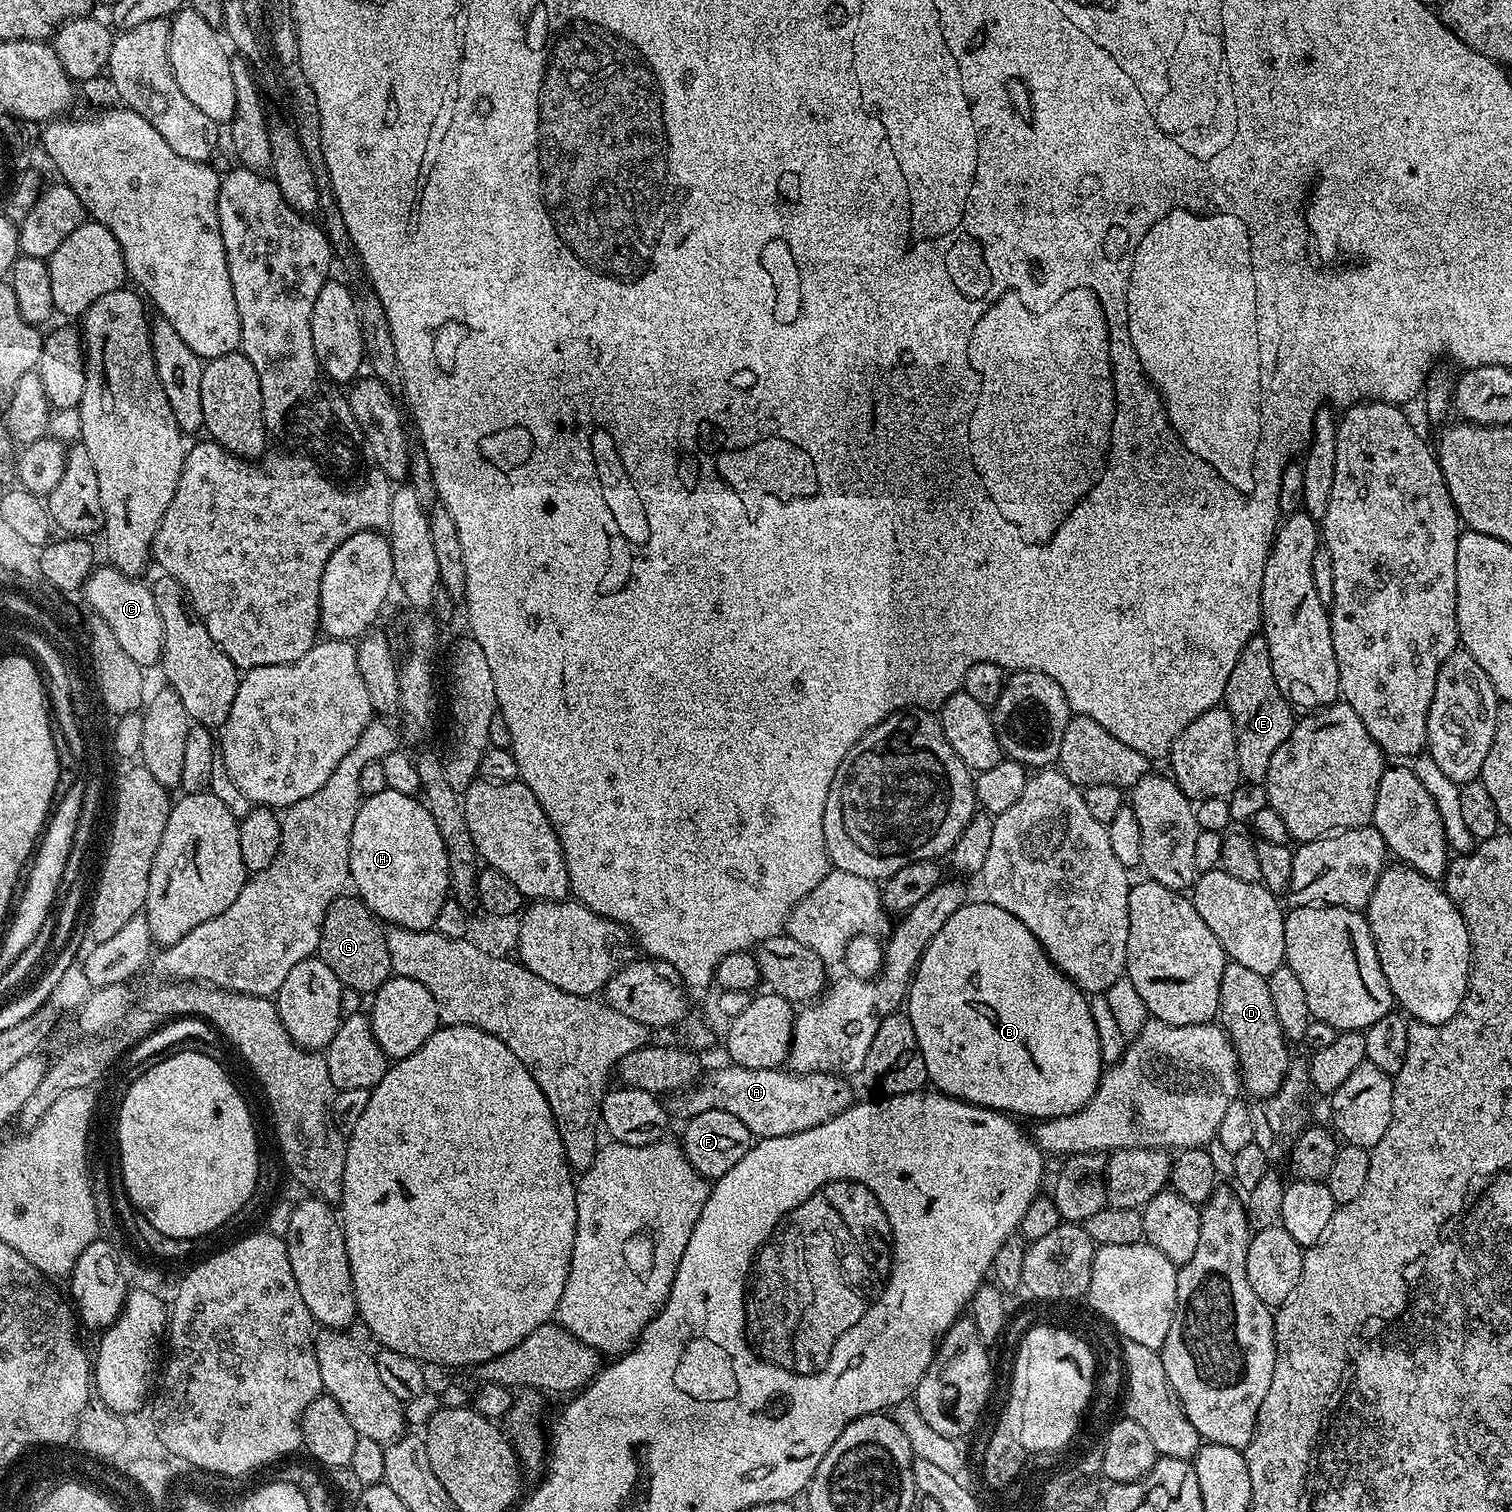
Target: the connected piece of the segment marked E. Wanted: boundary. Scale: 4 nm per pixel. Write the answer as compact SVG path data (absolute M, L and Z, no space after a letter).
M1262 634L1254 635L1242 650L1238 662L1234 666L1234 674L1230 674L1230 682L1226 682L1226 690L1222 701L1228 709L1230 718L1234 718L1236 745L1238 746L1238 766L1241 777L1252 784L1264 782L1270 770L1270 760L1274 750L1290 738L1292 728L1297 722L1293 705L1278 690L1278 682L1274 678L1274 666L1270 662L1270 646Z

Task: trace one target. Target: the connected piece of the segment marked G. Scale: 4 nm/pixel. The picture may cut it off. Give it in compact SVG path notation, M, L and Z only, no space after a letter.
M352 894L342 895L330 902L326 910L320 935L319 958L326 962L326 966L330 966L330 970L334 970L334 974L338 974L343 987L353 988L361 994L375 994L393 975L385 931L385 925L373 916L363 900Z

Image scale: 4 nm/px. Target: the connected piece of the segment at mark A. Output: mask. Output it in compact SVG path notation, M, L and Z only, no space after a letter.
M727 1066L720 1068L703 1077L699 1082L691 1085L690 1090L681 1090L669 1095L666 1100L666 1111L669 1117L681 1116L681 1121L688 1121L691 1116L706 1114L706 1110L726 1110L726 1114L734 1114L746 1130L752 1132L753 1137L765 1140L766 1138L778 1138L798 1134L802 1130L810 1130L822 1122L830 1122L838 1114L852 1107L854 1097L852 1088L847 1079L834 1076L830 1072L793 1072L783 1067L767 1068L766 1070L750 1070L749 1068L737 1068Z

